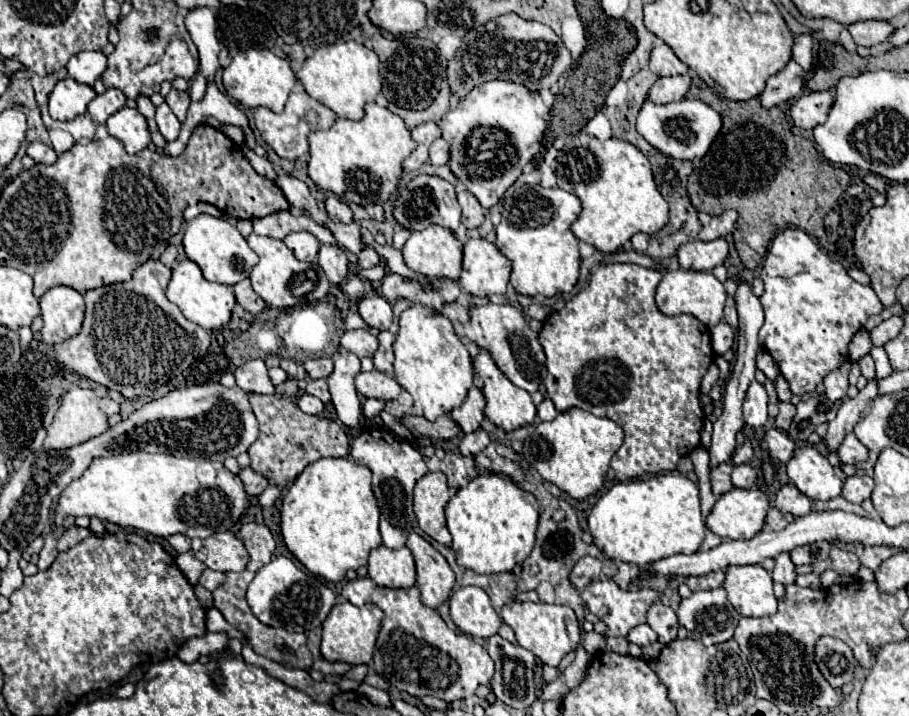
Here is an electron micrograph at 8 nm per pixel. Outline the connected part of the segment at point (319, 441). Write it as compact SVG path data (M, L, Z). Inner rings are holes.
M290 378L284 384L276 386L276 394L272 396L256 396L256 394L250 396L250 406L260 424L260 436L248 450L252 458L250 466L256 472L264 474L270 480L270 484L276 484L280 488L284 488L308 464L320 458L326 458L326 456L346 458L348 456L348 436L344 428L334 420L304 414L294 402L296 390L298 390L296 380Z

